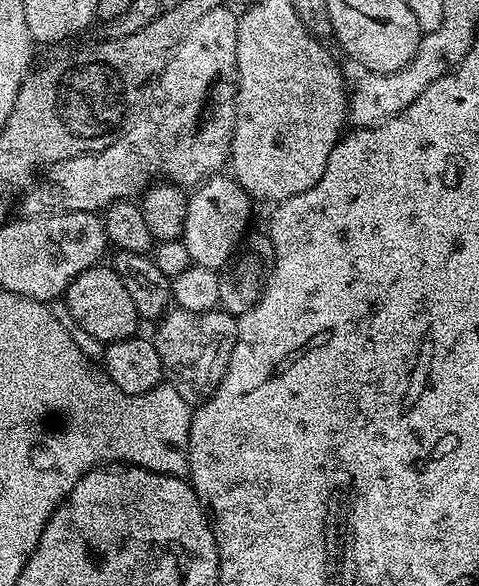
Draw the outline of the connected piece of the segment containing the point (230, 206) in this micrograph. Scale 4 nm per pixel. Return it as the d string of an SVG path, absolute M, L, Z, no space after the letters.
M226 173L213 175L193 188L186 201L184 233L181 237L190 254L191 264L221 272L233 260L239 250L238 242L250 227L250 206L252 200L249 193Z

